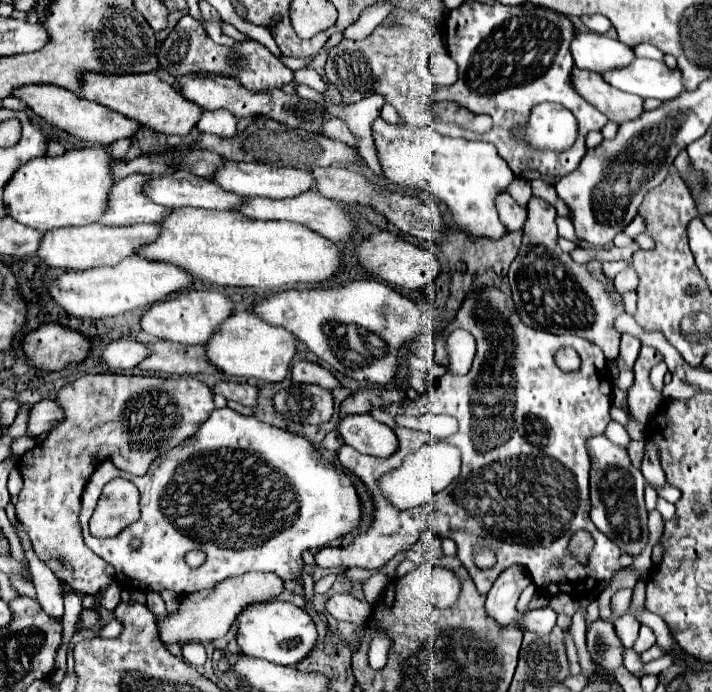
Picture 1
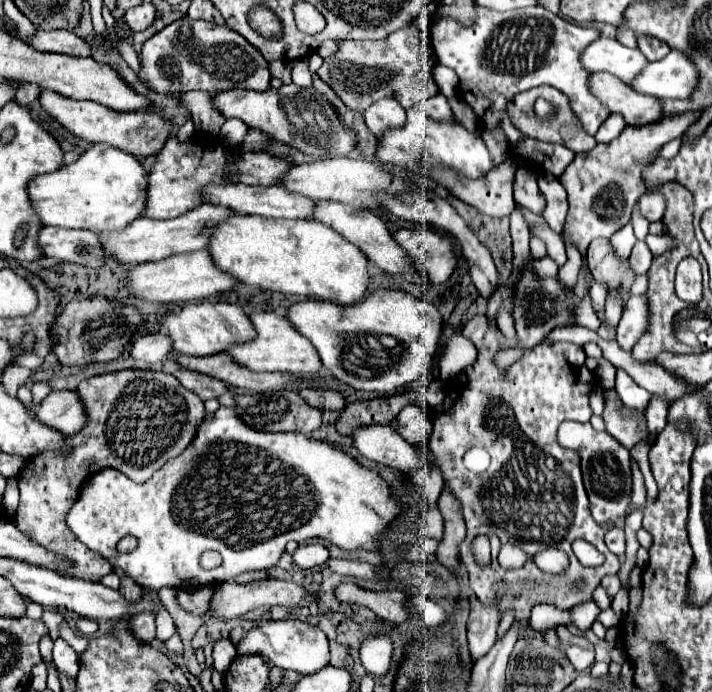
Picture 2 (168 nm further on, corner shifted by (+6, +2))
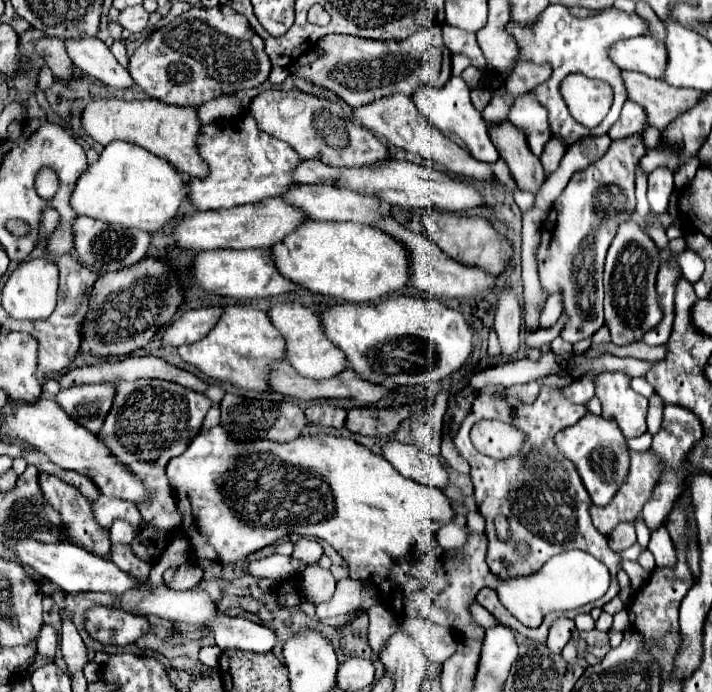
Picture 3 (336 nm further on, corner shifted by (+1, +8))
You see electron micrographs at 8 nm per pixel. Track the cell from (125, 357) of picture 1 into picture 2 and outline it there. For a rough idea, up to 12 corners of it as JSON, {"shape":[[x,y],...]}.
{"shape":[[163,332],[137,336],[129,358],[161,362],[171,350]]}

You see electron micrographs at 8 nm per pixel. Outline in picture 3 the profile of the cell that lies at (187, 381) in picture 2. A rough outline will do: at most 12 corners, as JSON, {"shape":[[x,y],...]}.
{"shape":[[126,356],[60,374],[60,386],[158,378],[194,392],[208,384],[156,356]]}

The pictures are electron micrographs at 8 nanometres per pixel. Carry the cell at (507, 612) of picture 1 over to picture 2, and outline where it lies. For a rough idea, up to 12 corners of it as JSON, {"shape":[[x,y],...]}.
{"shape":[[471,600],[467,640],[473,660],[495,644],[501,616],[497,604]]}

